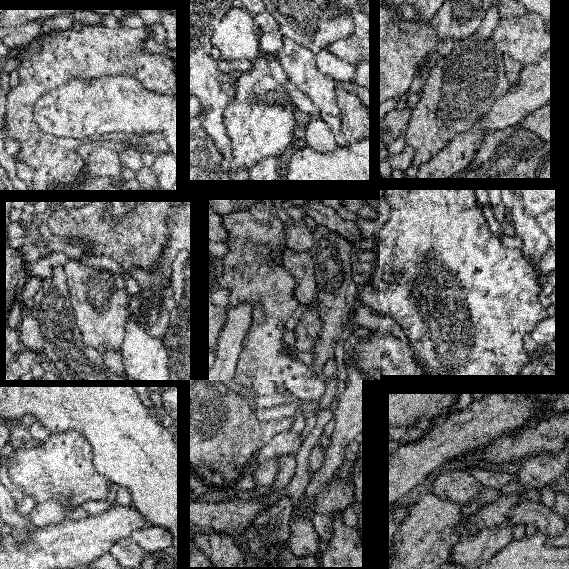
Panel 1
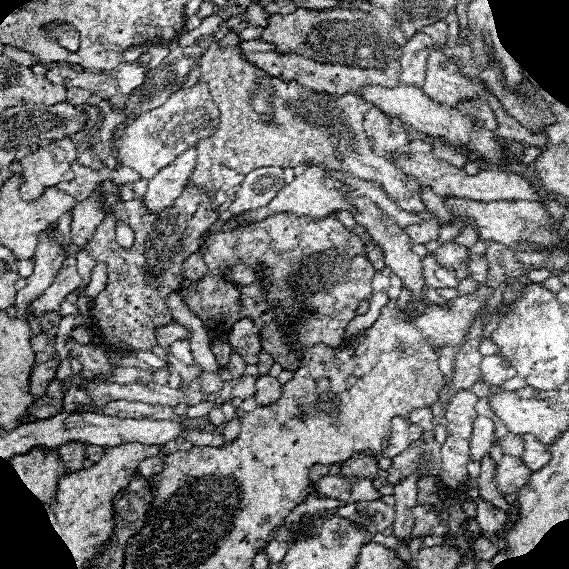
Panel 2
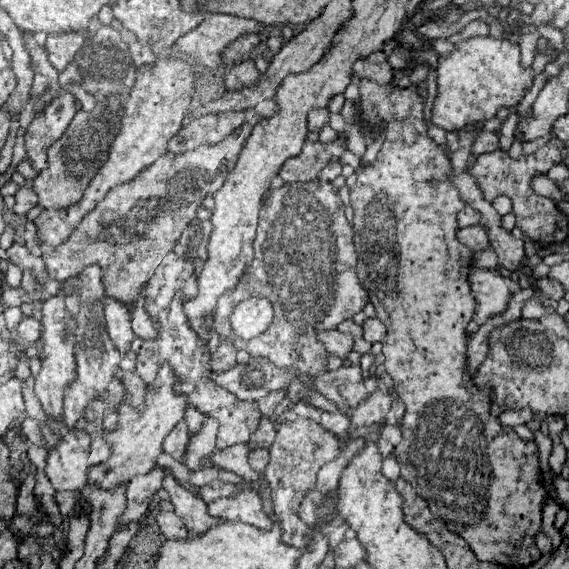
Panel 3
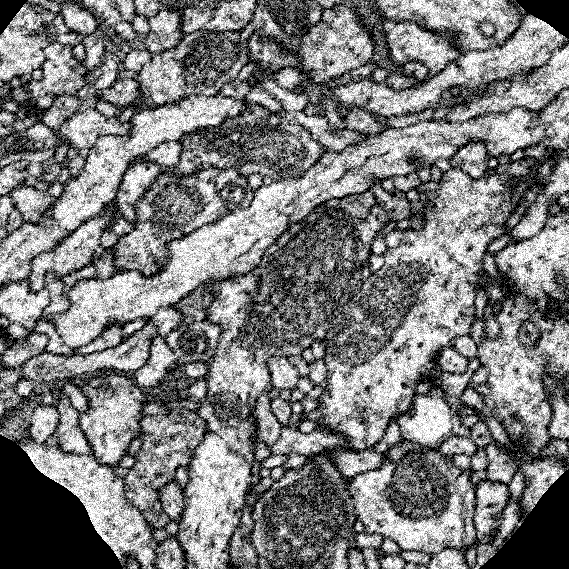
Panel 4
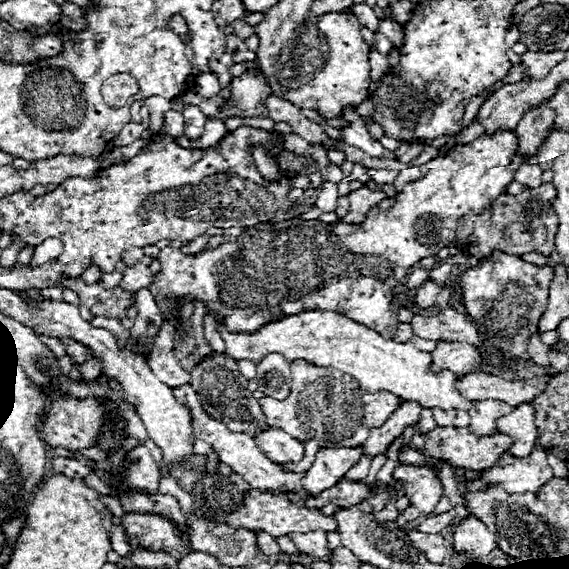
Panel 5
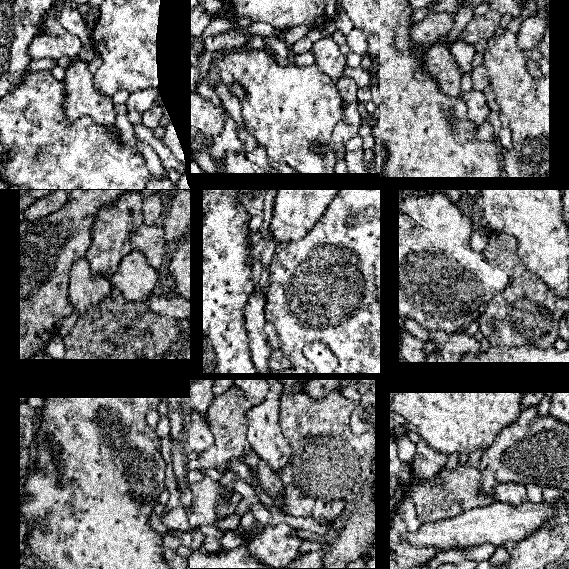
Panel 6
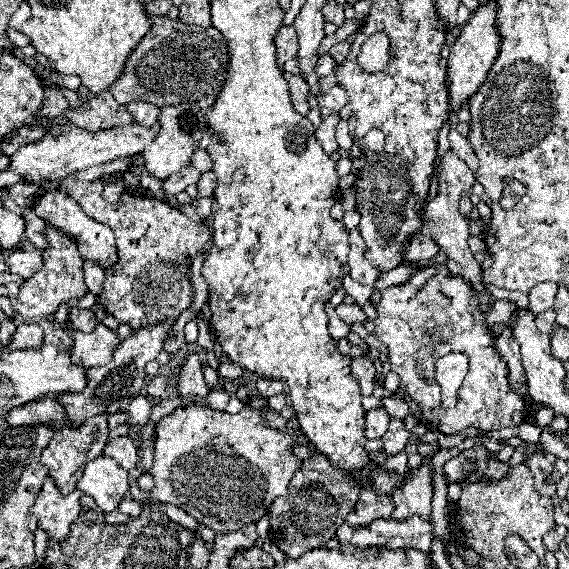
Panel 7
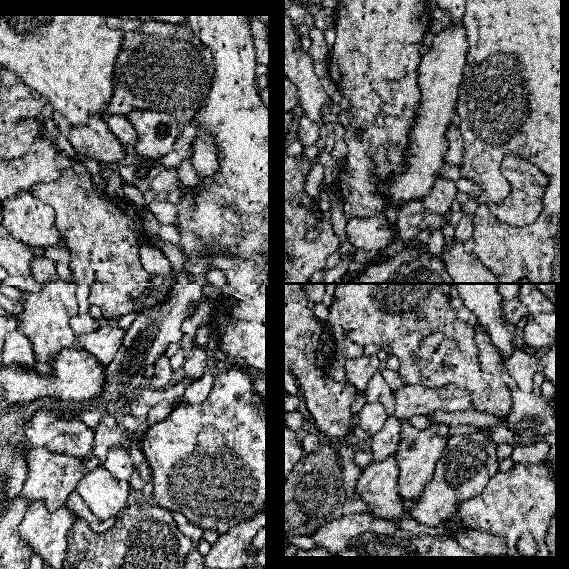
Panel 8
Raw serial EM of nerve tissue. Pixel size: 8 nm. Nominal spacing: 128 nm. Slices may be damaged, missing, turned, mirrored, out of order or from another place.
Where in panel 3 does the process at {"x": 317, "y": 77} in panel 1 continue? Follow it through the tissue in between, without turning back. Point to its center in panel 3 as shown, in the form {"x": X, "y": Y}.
{"x": 193, "y": 510}

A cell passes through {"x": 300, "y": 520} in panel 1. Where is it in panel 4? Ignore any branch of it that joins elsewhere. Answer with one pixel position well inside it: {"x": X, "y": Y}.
{"x": 169, "y": 561}

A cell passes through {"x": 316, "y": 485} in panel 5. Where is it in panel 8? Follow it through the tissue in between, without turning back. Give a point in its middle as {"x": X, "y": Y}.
{"x": 32, "y": 223}

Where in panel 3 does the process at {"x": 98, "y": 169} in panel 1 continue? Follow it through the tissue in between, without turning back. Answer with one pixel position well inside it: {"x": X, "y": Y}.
{"x": 341, "y": 344}

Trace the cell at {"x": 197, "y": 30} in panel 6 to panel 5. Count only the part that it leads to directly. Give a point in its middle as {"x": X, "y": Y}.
{"x": 356, "y": 133}

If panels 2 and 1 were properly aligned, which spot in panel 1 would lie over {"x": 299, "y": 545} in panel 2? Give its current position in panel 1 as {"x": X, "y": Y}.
{"x": 504, "y": 203}

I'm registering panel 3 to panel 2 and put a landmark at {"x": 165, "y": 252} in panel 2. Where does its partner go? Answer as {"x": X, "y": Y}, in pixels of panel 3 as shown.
{"x": 204, "y": 361}

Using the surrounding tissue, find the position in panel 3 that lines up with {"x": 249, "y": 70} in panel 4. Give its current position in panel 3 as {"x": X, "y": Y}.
{"x": 120, "y": 147}

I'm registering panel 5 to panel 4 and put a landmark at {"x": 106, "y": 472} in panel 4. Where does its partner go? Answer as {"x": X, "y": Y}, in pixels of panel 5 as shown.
{"x": 560, "y": 258}

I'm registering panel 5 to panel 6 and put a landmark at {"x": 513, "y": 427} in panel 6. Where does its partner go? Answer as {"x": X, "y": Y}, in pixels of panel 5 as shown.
{"x": 93, "y": 474}

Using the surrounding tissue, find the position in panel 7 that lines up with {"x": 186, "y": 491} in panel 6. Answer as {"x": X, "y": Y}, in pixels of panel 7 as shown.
{"x": 369, "y": 290}

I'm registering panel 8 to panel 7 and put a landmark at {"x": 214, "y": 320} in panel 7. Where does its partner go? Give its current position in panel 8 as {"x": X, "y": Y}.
{"x": 206, "y": 324}

